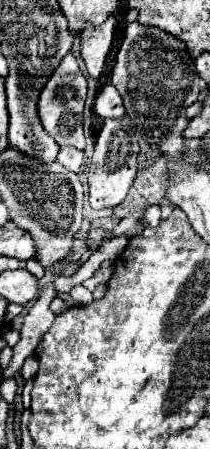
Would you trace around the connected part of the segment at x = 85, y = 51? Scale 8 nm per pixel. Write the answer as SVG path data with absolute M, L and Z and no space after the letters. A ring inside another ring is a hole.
M110 16L102 26L86 26L80 36L80 56L92 78L100 78L108 52L114 42L116 18Z

